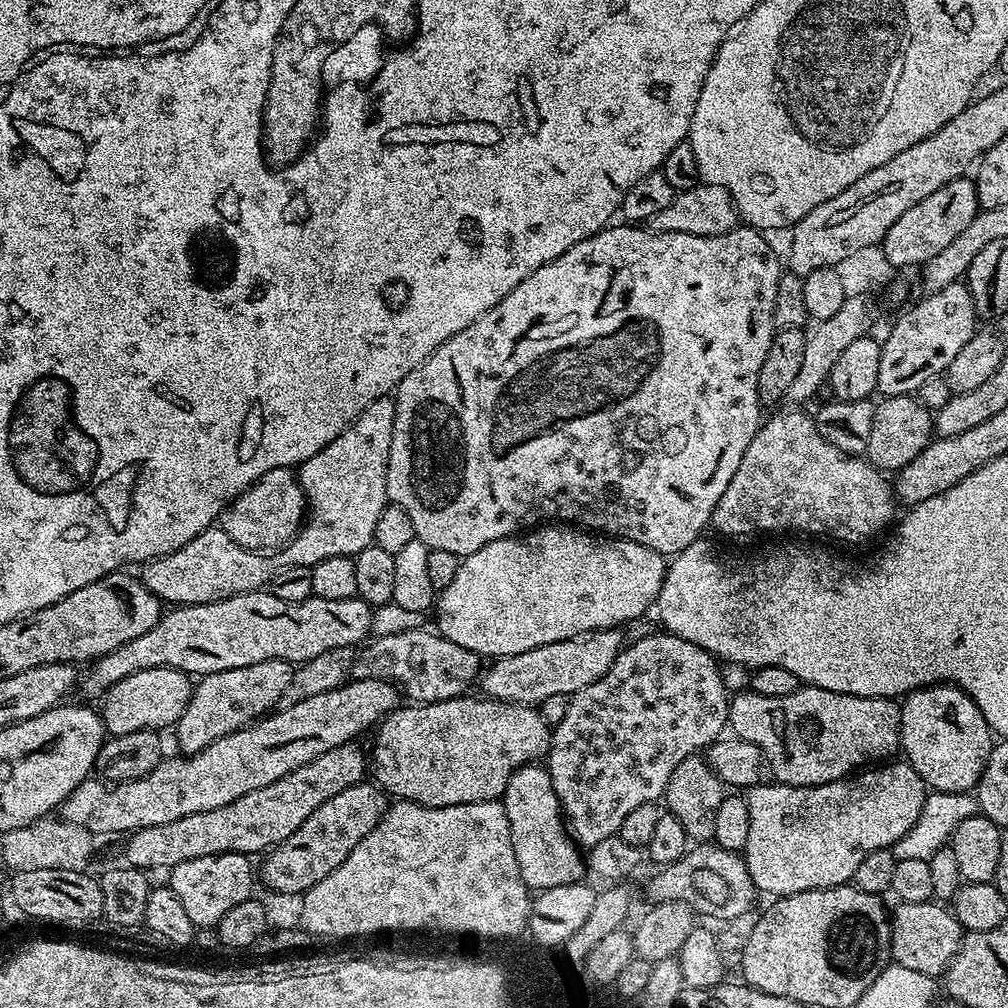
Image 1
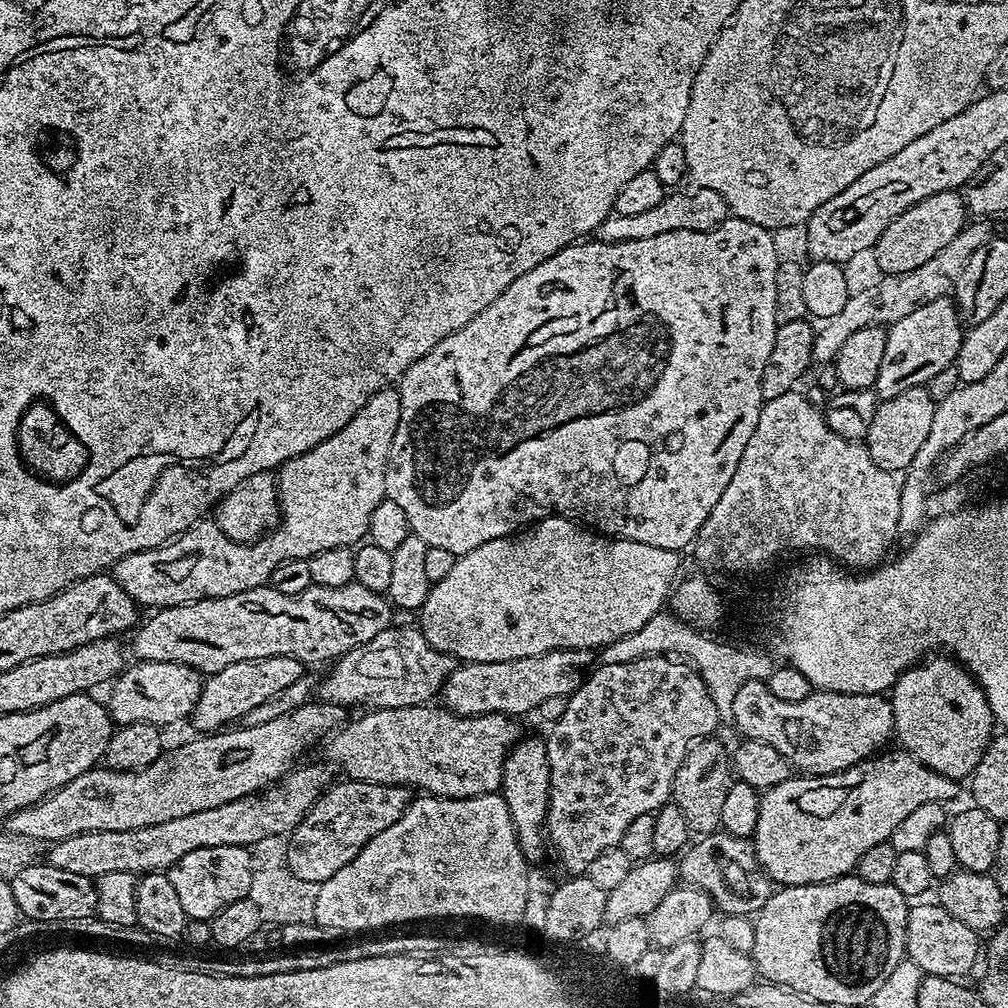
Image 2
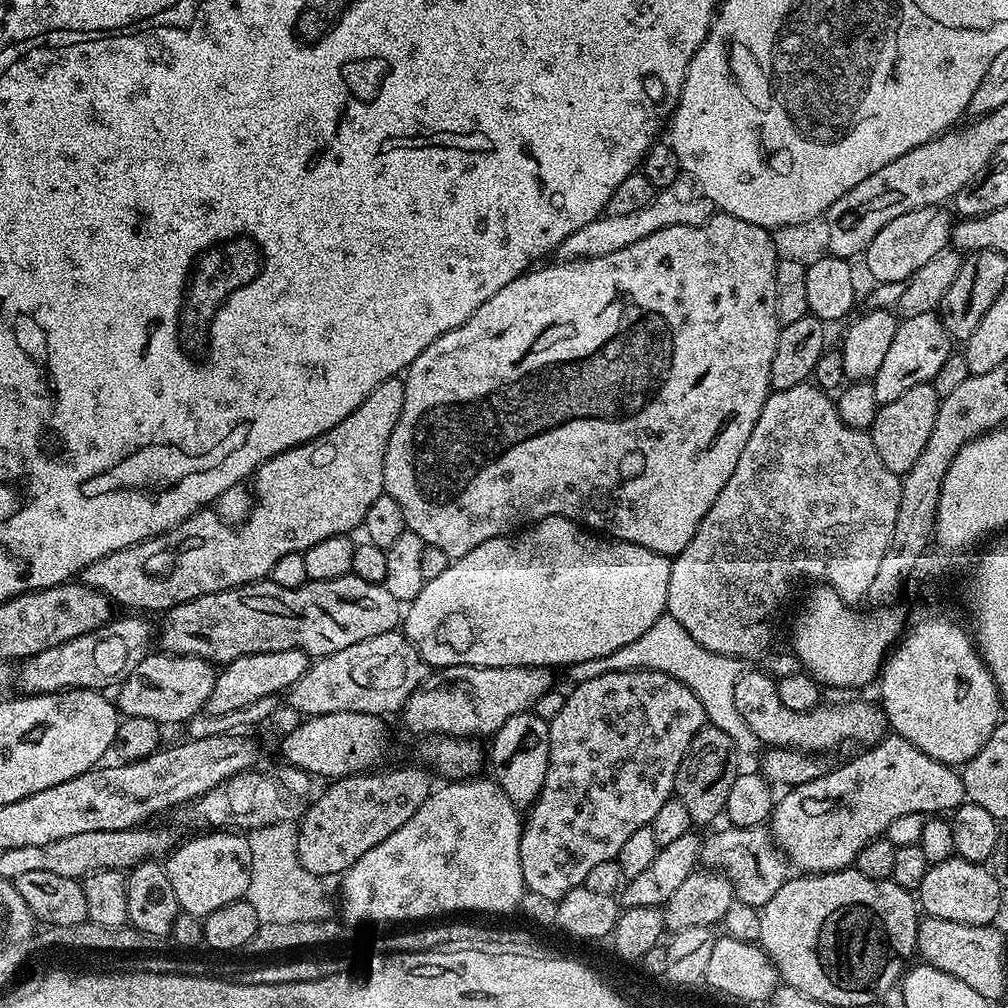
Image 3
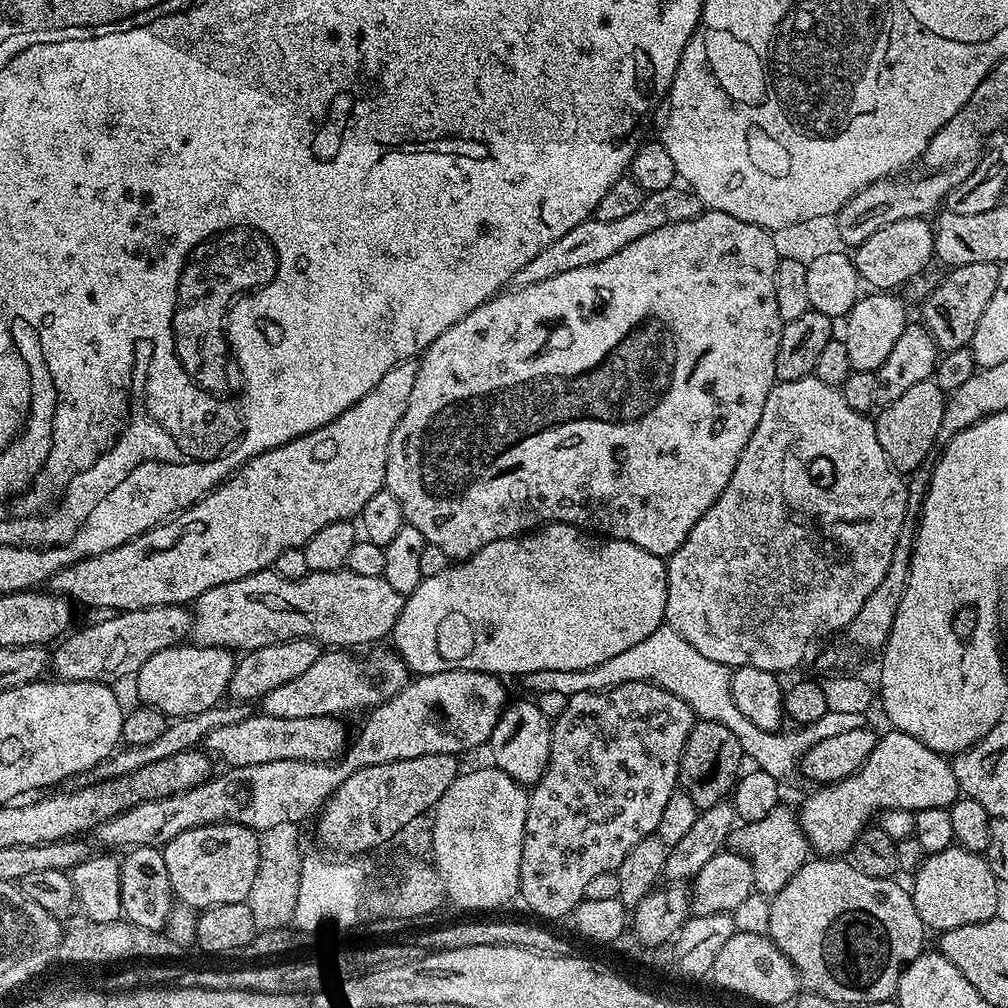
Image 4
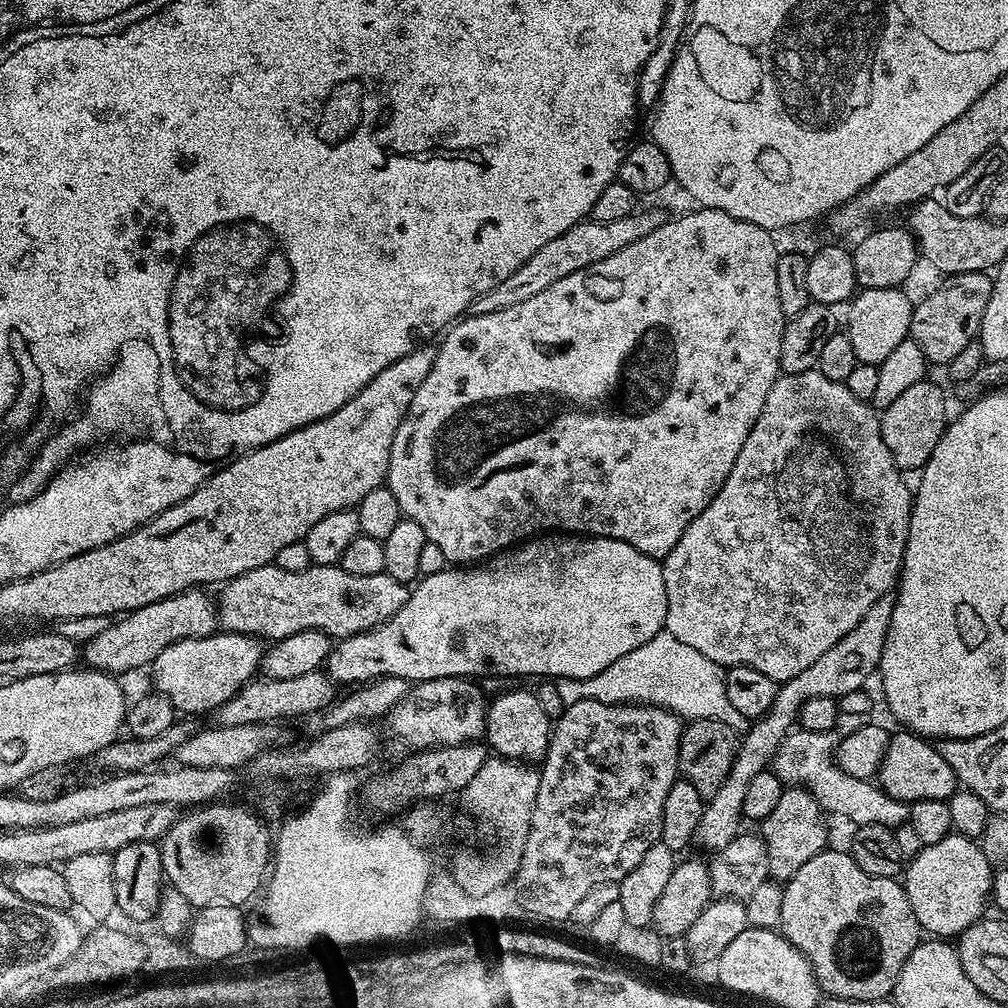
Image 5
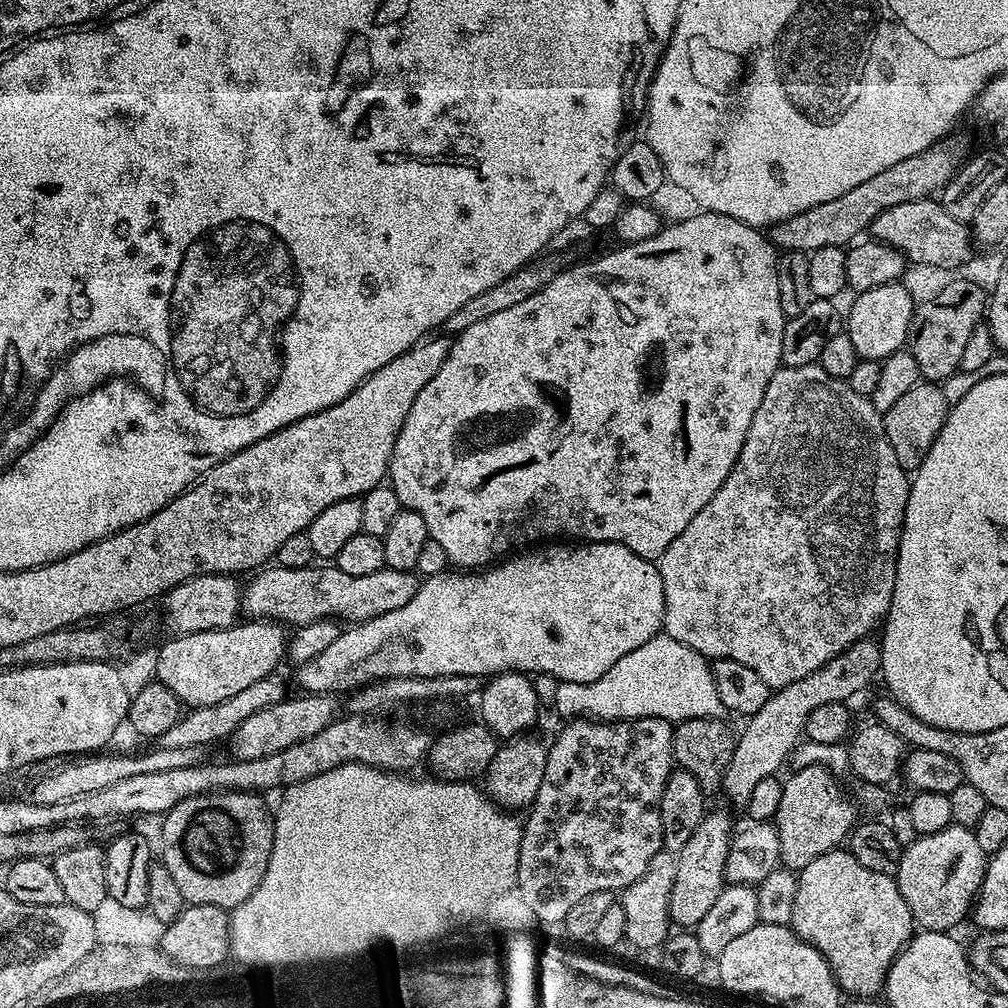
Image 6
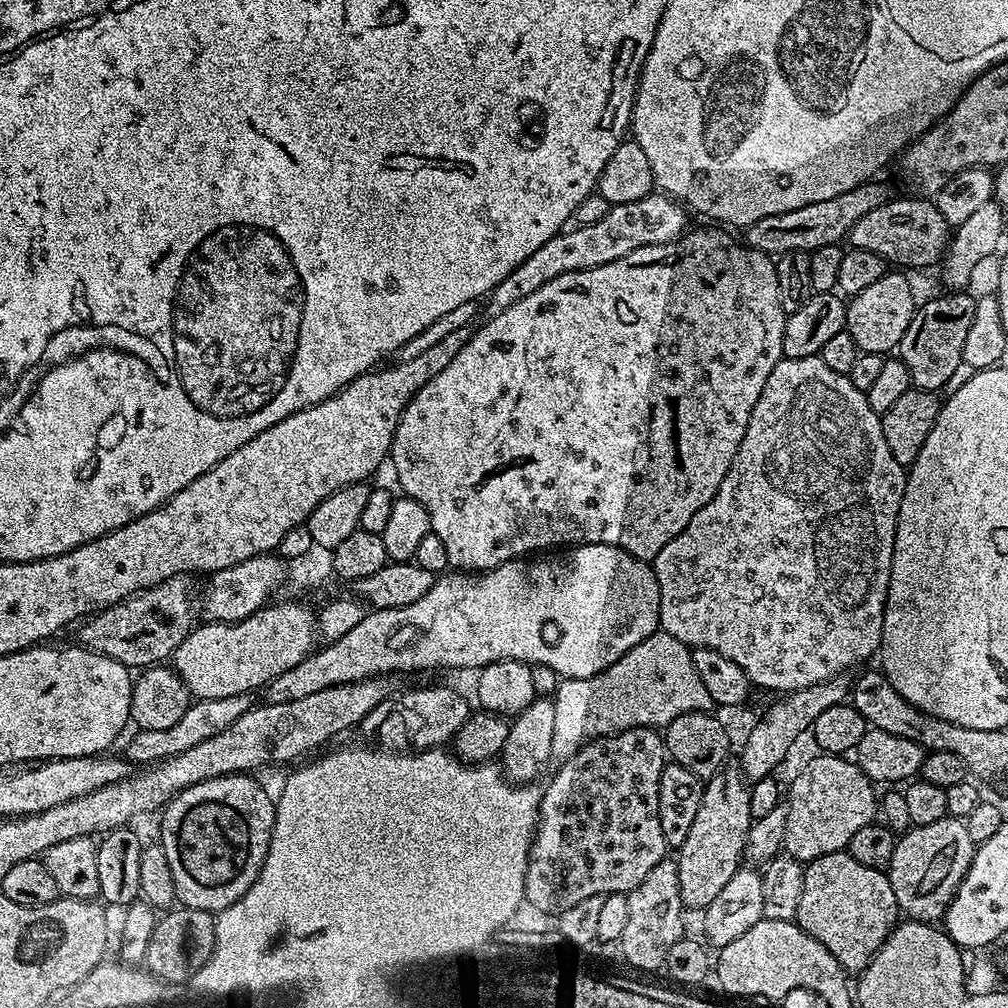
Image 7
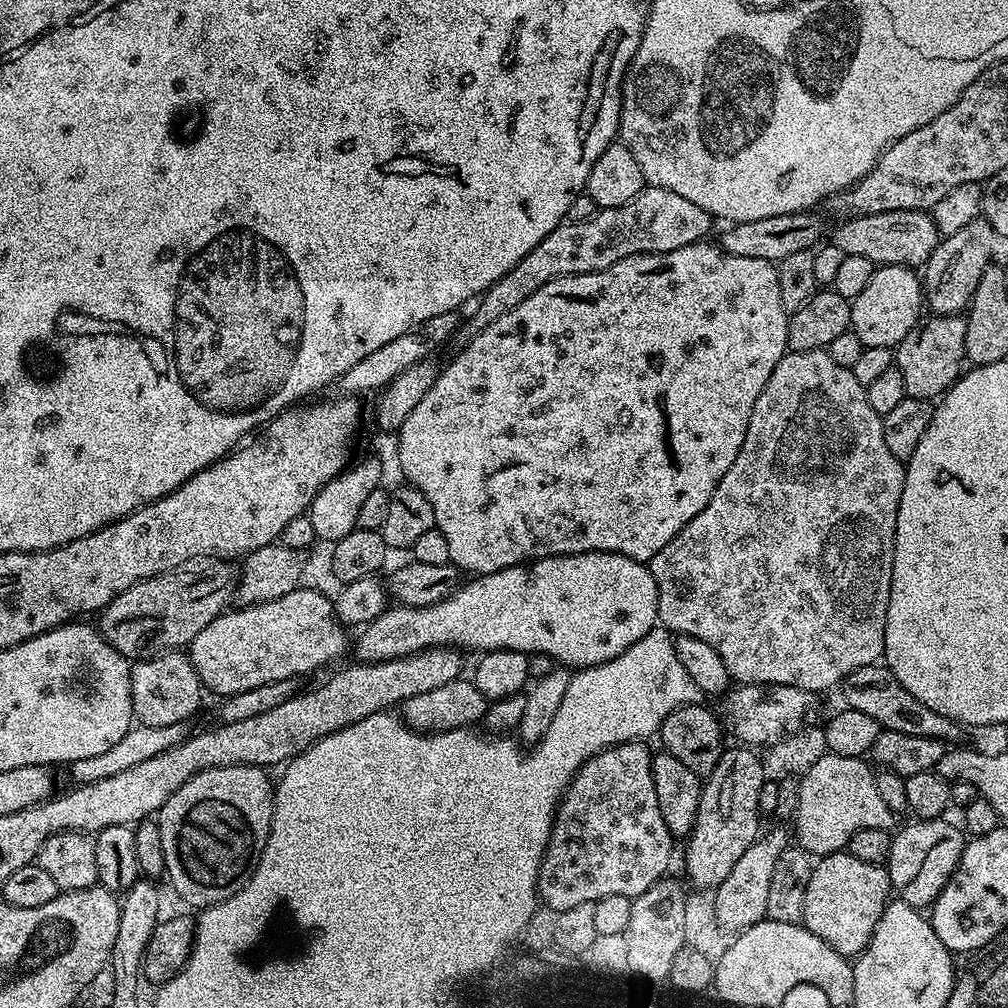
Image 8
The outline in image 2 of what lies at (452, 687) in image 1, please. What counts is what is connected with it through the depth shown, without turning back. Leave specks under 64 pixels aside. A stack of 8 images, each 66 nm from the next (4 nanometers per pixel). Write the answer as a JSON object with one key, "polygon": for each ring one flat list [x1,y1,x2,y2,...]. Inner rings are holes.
{"polygon":[[389,626,382,630,370,642,350,650,346,655,341,656,327,669,328,677,324,681,319,681,318,696,326,704,368,704,369,709,378,708,415,708,427,705,429,702,441,695,444,683,454,669,453,657,445,652,434,650,430,642,426,642,423,632,416,626]]}

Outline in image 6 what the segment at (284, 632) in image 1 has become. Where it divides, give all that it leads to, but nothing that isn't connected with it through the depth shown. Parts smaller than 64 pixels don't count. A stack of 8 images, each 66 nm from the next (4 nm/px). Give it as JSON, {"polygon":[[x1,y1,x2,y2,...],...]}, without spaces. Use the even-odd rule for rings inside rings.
{"polygon":[[268,566,257,571,251,577,253,580,249,584,245,583,242,588,240,607,243,615,253,620,283,622,288,626,313,624,315,620,329,618,359,622,390,614,390,610,406,606,406,602,410,602,410,598,418,594,422,583,421,577,415,571,403,572,382,567,374,570,374,574,357,578,355,574,342,574,342,570,335,566,316,567]]}

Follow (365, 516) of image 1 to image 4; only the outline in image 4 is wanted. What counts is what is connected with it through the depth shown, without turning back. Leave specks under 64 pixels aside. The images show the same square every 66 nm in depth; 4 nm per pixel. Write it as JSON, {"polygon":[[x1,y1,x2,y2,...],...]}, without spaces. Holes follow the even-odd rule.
{"polygon":[[415,359,395,364,382,374,370,394,362,394,362,398,358,398,350,410,342,410,334,422,326,422,326,426,310,434,302,434,282,446,250,457,224,483,216,485,197,504,176,513,171,520,165,520,122,546,114,546,114,550,87,556,58,570,52,575,51,591,67,596,77,605,108,608,104,610,113,613,167,604,188,606,206,594,206,590,214,590,214,586,226,586,226,582,238,582,238,578,271,569,282,550,303,548,322,526,359,517,362,506,384,487,390,438,398,422,402,422,402,414,406,414,414,378,418,378,416,366]]}

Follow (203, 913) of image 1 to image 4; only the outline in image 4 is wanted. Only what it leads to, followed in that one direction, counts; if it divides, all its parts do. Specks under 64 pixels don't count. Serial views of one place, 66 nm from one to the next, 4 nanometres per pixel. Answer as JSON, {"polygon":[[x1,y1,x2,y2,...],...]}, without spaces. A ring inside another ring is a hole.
{"polygon":[[229,822,198,825,178,834,162,848,173,897,197,910,247,901,259,868,259,840,255,831]]}

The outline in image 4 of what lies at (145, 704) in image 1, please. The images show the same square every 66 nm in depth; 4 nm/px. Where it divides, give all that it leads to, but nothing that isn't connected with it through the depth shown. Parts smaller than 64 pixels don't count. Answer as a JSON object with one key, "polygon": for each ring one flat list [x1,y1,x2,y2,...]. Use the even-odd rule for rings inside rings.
{"polygon":[[180,642,166,650,158,650,136,671,136,696,140,704,149,704,169,718,202,714,202,710,217,707,228,696,230,678,236,669,237,657,226,648,207,648,195,642]]}

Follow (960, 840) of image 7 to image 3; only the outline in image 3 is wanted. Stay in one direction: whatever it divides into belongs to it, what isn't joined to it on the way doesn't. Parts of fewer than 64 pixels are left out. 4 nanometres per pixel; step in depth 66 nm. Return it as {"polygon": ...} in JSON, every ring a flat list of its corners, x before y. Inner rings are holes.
{"polygon":[[954,854,949,860,929,867,926,878,922,878,918,889,918,904,927,915,934,918,982,926,995,921,1001,893,1000,883,997,882,991,867,966,862]]}

